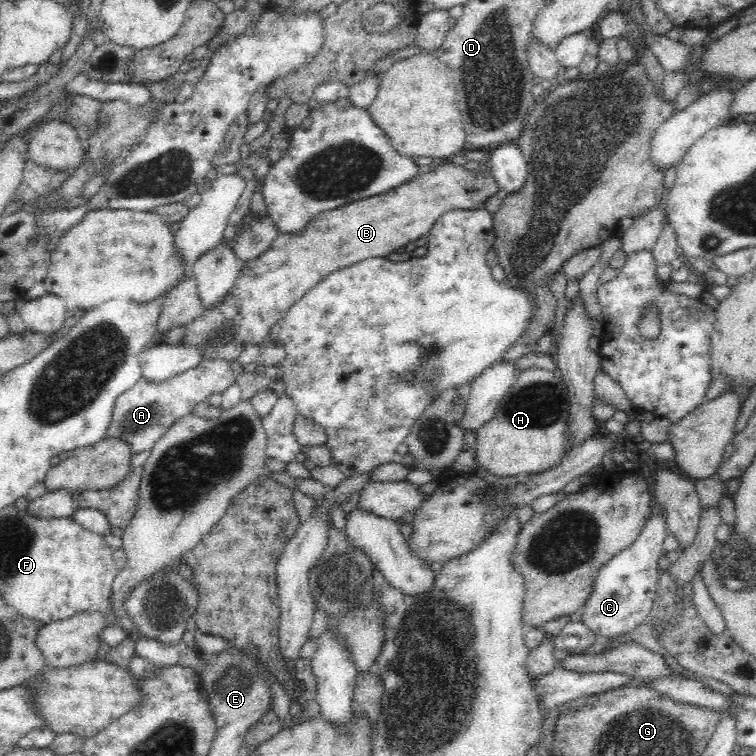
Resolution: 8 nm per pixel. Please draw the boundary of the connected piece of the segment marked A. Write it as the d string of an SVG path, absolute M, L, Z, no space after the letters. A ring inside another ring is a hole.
M203 360L195 368L186 370L181 374L173 376L168 380L160 382L148 382L144 377L138 379L138 382L129 388L126 392L120 394L114 403L112 409L112 422L108 424L106 439L122 439L131 446L132 454L151 450L159 439L179 420L182 416L193 414L194 406L198 402L206 402L208 398L216 393L221 393L227 386L235 382L235 376L231 364L224 360Z

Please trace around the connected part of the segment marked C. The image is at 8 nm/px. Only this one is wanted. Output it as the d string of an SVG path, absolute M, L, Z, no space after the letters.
M661 509L643 526L638 538L628 548L618 552L596 575L592 592L580 609L582 623L594 634L604 638L618 637L646 623L656 596L660 556L667 535L666 519Z

